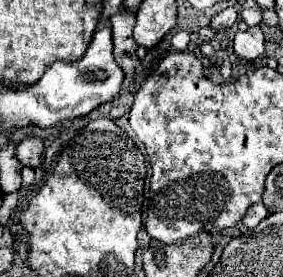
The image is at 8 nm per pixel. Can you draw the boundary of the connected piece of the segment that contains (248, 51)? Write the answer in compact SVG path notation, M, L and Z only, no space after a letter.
M256 25L256 27L248 27L246 31L238 31L232 47L234 47L234 51L240 59L252 61L252 59L260 57L264 53L264 33L262 33L262 29Z

